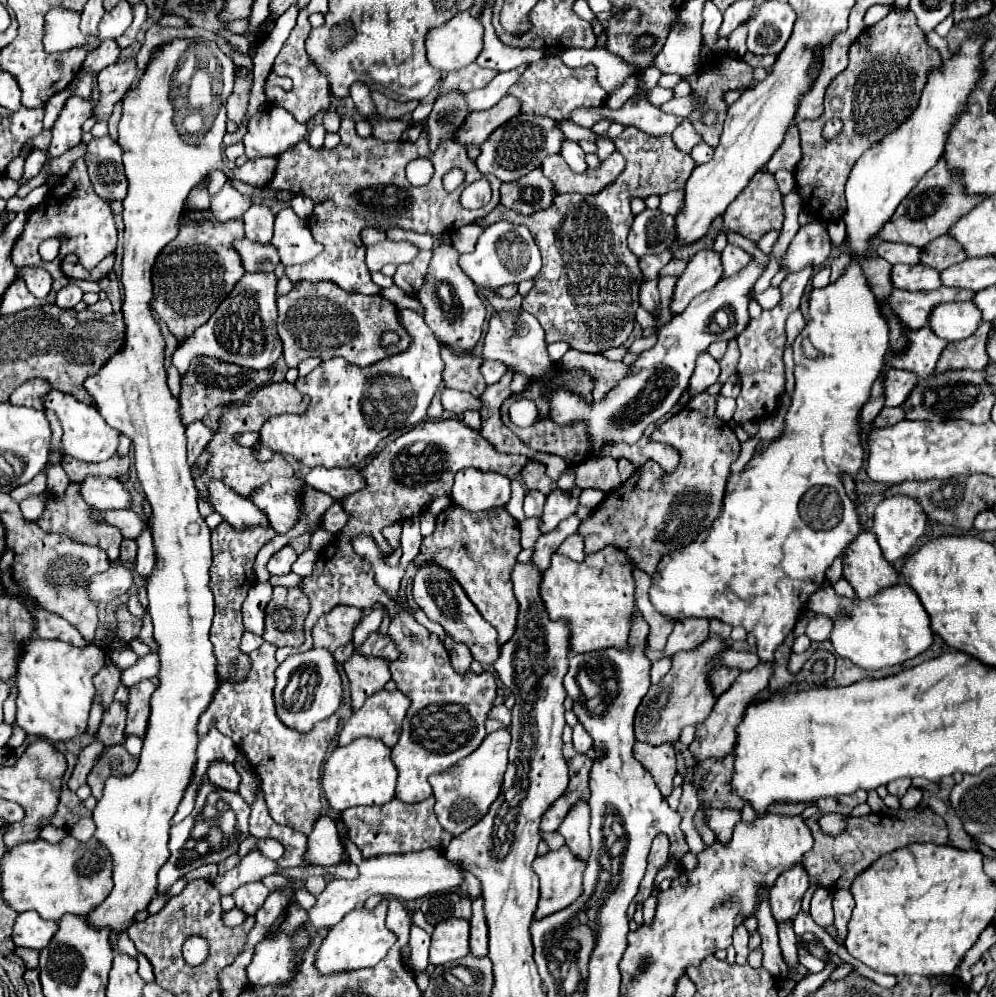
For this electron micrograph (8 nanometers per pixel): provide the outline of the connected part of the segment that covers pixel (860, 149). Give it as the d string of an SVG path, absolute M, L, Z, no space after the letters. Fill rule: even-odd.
M892 7L890 13L882 21L868 27L852 43L850 63L830 83L830 87L826 91L824 113L820 115L820 119L798 123L800 139L802 139L802 159L800 159L794 175L796 175L796 183L798 183L798 193L802 197L802 207L814 219L830 223L830 221L838 221L846 213L844 185L846 185L850 169L860 159L860 155L866 151L866 147L874 145L876 139L882 139L882 135L886 135L886 131L894 131L894 127L898 127L898 123L906 121L910 111L914 111L914 107L918 105L922 87L926 85L926 71L930 67L936 67L940 61L942 61L940 53L926 43L926 35L916 25L916 15L910 11L910 7ZM832 117L840 117L844 121L844 129L836 139L824 141L822 127Z

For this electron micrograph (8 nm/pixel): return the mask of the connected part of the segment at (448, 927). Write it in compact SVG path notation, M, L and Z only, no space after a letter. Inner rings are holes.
M448 919L440 923L432 933L430 945L430 963L434 967L446 965L468 955L468 937L470 937L470 923L464 919Z

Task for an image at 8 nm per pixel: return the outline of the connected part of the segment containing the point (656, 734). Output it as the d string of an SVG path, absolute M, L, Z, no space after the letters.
M714 635L708 637L700 647L692 651L680 651L674 655L674 669L658 683L652 685L648 695L642 699L638 711L636 711L636 739L650 743L650 745L664 745L664 743L674 743L680 739L680 733L686 725L698 725L702 723L714 703L716 697L710 695L710 687L706 687L706 673L710 671L712 661L716 661L718 653L726 649L724 641Z

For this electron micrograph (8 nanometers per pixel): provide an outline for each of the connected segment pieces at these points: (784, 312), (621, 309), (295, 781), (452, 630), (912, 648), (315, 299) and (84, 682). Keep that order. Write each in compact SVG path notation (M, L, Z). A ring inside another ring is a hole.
M806 267L798 273L790 273L780 284L781 301L770 311L762 311L758 319L752 319L746 329L738 335L740 361L738 361L738 377L740 377L740 395L736 397L736 411L732 421L742 425L746 421L758 421L764 415L772 413L778 407L780 395L784 393L784 349L786 349L786 317L798 309L802 293L812 277L812 267Z
M626 129L618 139L614 139L614 145L624 155L626 169L614 183L610 183L610 187L606 187L598 195L588 197L584 201L586 205L584 209L580 209L578 193L564 193L554 197L548 209L536 211L534 215L522 215L506 209L504 205L498 205L494 211L490 211L484 217L488 225L502 219L512 223L522 223L534 235L542 253L542 269L534 277L534 287L526 295L522 303L522 311L532 313L540 321L542 329L546 331L546 341L548 343L566 341L570 349L576 349L582 353L600 353L600 355L612 347L622 347L636 323L638 289L640 289L638 283L642 279L642 273L638 267L638 257L626 245L626 237L634 221L634 215L630 211L630 199L632 197L644 199L648 195L664 195L668 191L682 189L694 169L692 159L678 159L678 149L670 135L654 137L638 129Z
M264 643L262 647L250 653L252 667L242 683L232 683L232 681L222 683L218 695L214 697L214 703L210 703L210 707L204 711L198 723L198 735L204 737L206 729L214 725L220 733L234 739L234 743L248 757L250 767L254 767L254 771L262 779L262 791L272 819L280 825L295 824L296 830L308 836L313 829L314 821L320 816L322 807L320 767L323 766L328 743L336 735L338 717L332 715L320 721L314 727L314 731L306 735L298 735L296 731L290 731L278 719L272 701L274 671L278 667L278 661L274 659L274 651L276 651L274 645Z
M422 563L418 565L413 578L412 595L418 607L436 623L440 623L456 641L462 641L470 647L472 657L480 661L484 667L492 665L494 659L498 659L498 643L496 643L496 631L482 619L474 603L468 599L466 591L460 587L460 583L452 577L452 573L436 563Z
M906 583L886 587L878 591L878 595L864 601L840 597L834 593L832 585L822 585L810 597L808 609L816 615L826 615L828 619L832 619L834 627L830 633L830 643L834 651L864 669L884 669L900 665L924 653L932 645L932 629L928 615L918 595Z
M302 281L288 295L278 299L278 335L284 345L284 359L288 367L298 367L302 359L320 357L322 361L332 357L344 357L348 363L358 367L374 365L390 355L404 353L412 339L398 321L398 309L382 295L360 295L346 293L332 283L310 283ZM384 331L400 335L400 343L388 349L378 345Z
M28 639L22 643L22 655L16 667L16 725L28 735L48 741L66 741L86 731L90 703L96 693L92 677L106 665L100 647L76 647L64 641Z

